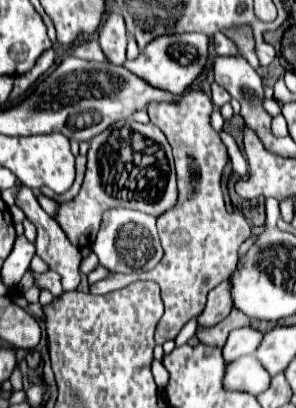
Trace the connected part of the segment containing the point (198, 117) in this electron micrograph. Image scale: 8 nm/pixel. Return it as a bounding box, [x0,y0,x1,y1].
[91,86,251,344]

